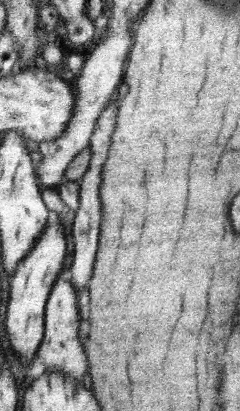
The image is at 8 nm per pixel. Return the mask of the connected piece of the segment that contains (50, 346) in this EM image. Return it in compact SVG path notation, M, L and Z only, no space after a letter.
M59 274L50 291L45 306L44 336L38 347L37 358L44 362L45 372L63 372L65 378L76 378L82 383L83 375L88 371L86 346L83 347L79 336L78 290L64 274Z

